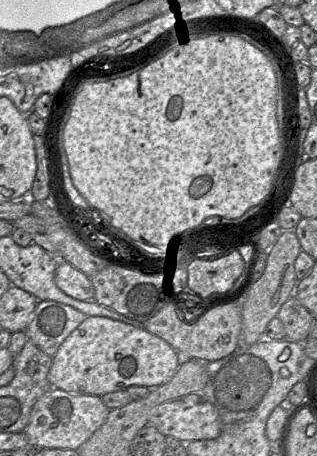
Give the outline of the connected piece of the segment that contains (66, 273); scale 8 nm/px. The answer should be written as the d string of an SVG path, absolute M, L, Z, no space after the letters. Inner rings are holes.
M58 261L54 282L68 296L81 301L95 301L95 290L89 276L66 261Z

